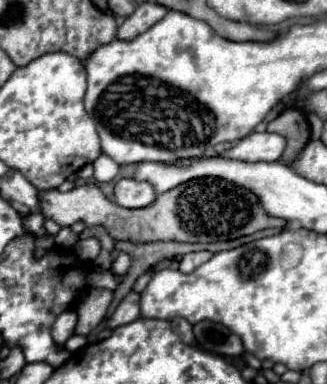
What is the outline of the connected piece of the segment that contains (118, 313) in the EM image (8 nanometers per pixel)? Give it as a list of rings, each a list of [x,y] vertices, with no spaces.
[[[130,291],[122,299],[122,303],[114,311],[114,315],[106,323],[102,323],[102,329],[116,329],[116,327],[126,325],[126,323],[132,323],[136,319],[140,319],[140,293]]]

